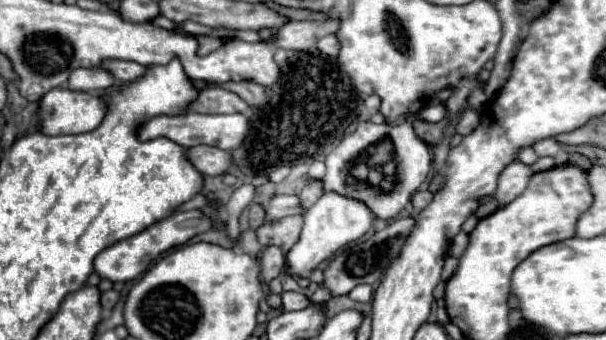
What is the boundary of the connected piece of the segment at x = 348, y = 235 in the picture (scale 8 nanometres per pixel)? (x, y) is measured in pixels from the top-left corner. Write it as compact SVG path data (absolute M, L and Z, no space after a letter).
M324 192L324 196L304 214L304 226L302 226L300 240L288 252L290 274L308 278L310 272L324 260L332 258L332 254L338 248L362 238L372 228L372 222L374 222L374 212L362 200L348 198L338 192Z

